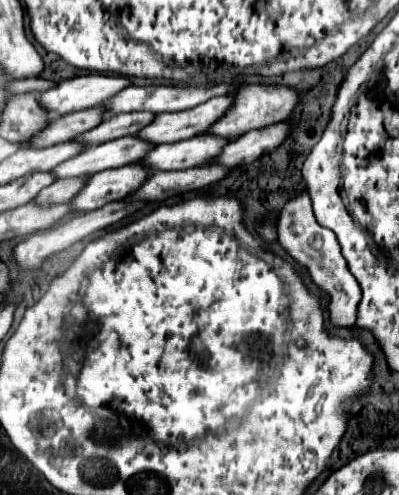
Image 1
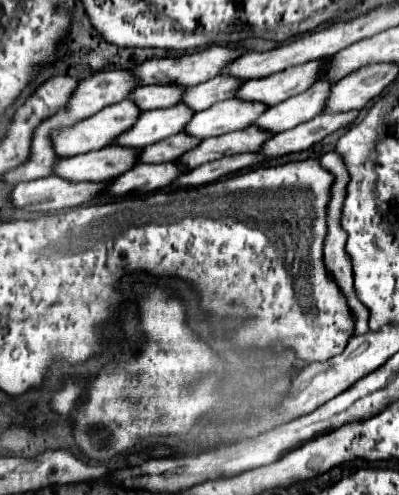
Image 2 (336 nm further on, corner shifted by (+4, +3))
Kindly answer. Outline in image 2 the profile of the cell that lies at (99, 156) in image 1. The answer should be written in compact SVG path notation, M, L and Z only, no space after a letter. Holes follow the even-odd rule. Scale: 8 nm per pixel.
M234 97L228 101L216 103L206 111L198 111L184 131L200 139L224 135L252 125L252 121L256 121L256 117L260 117L266 109L268 105L264 103L252 103L252 101Z

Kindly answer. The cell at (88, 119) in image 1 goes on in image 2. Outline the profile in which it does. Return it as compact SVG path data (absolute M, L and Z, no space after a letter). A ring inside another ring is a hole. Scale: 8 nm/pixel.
M142 85L134 89L130 99L136 101L142 111L148 111L148 109L178 105L178 101L182 101L180 99L182 95L184 95L184 87L180 85Z

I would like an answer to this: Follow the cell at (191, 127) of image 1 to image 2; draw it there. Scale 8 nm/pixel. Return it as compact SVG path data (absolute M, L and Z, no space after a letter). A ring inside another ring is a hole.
M332 57L308 61L304 65L296 65L292 69L272 73L270 77L252 79L238 89L236 97L244 99L244 101L260 101L266 105L278 105L278 103L310 89L310 85L318 79L318 73L324 71L322 67L328 65L328 59L332 59Z

